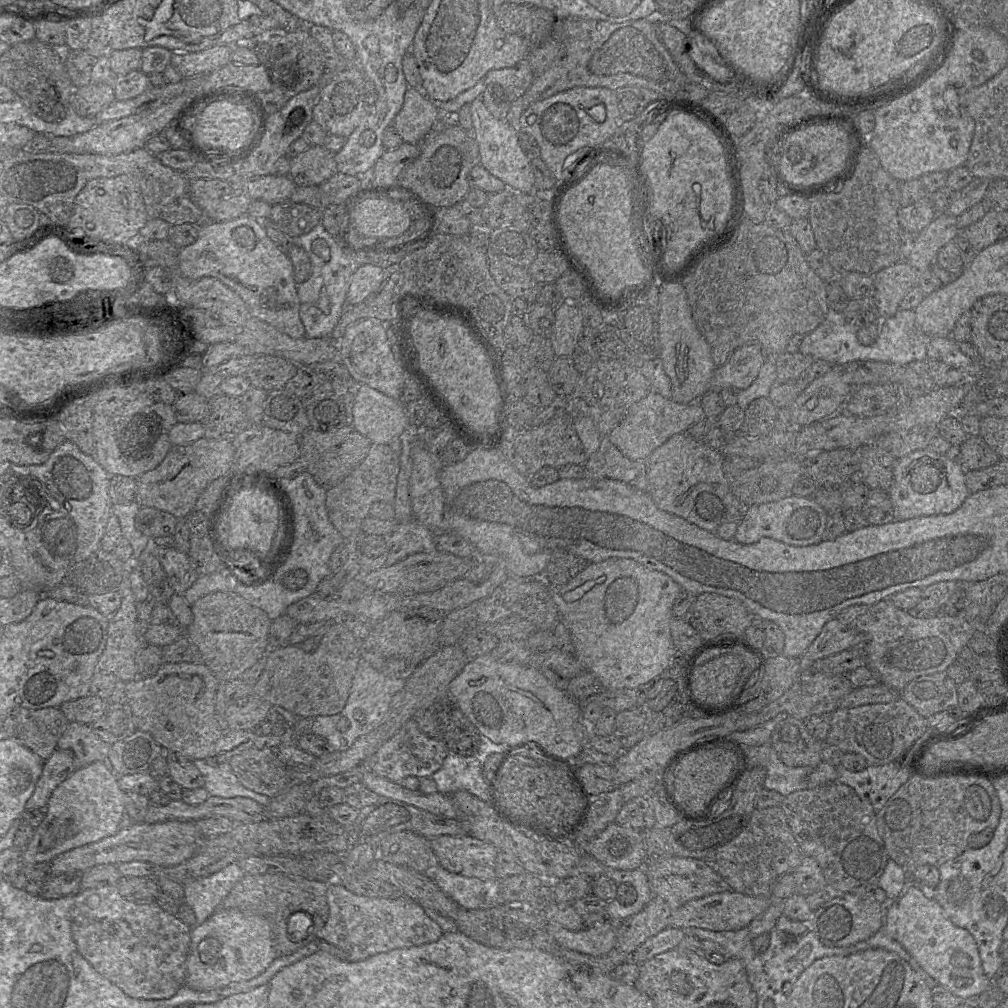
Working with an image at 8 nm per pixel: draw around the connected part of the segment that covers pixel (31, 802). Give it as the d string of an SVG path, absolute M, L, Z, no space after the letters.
M56 749L45 761L42 774L26 802L25 810L46 807L55 788L80 767L82 766L77 764L71 752Z

